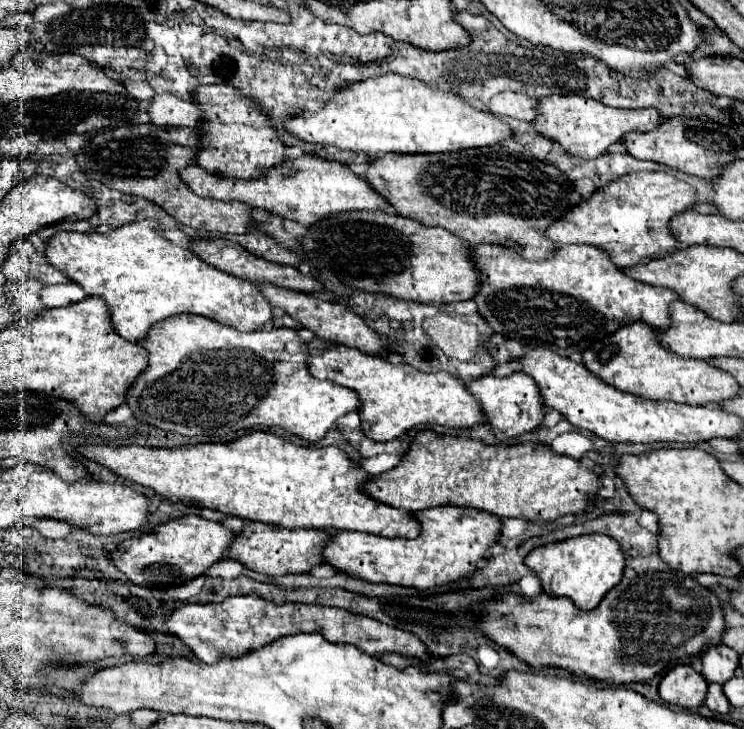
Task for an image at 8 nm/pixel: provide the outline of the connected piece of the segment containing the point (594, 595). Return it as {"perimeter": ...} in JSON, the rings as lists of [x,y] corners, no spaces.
{"perimeter":[[[584,535],[570,537],[568,541],[540,545],[530,551],[526,565],[540,577],[544,593],[554,597],[568,597],[580,609],[598,607],[600,599],[616,587],[624,577],[624,551],[616,539],[608,535]]]}

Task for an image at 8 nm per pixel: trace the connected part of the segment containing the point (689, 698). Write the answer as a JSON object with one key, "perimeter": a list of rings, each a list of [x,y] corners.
{"perimeter":[[[676,665],[674,669],[670,669],[658,687],[660,697],[666,703],[688,709],[700,707],[706,699],[706,691],[706,679],[700,673],[696,673],[690,665]]]}

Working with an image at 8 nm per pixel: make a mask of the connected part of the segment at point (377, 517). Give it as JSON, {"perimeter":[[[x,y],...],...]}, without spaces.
{"perimeter":[[[256,431],[244,435],[230,443],[206,443],[206,445],[186,445],[186,447],[140,447],[140,445],[82,445],[78,449],[84,457],[108,467],[124,479],[152,487],[158,495],[172,501],[194,501],[208,509],[218,509],[222,513],[238,515],[250,521],[262,521],[270,525],[280,525],[286,529],[348,529],[376,533],[384,537],[418,537],[422,527],[414,513],[404,509],[394,509],[374,497],[370,497],[364,487],[372,479],[358,463],[354,463],[338,447],[304,447],[288,441],[282,435],[268,431]]]}

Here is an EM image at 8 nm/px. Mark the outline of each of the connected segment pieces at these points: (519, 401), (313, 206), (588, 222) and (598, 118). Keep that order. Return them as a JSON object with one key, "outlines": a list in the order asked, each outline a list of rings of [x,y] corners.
{"outlines":[[[[518,371],[506,377],[496,377],[496,375],[484,375],[480,379],[474,379],[468,383],[468,389],[478,397],[482,411],[486,411],[486,419],[492,425],[492,431],[498,439],[508,439],[508,437],[518,437],[524,433],[534,431],[536,427],[542,425],[544,419],[544,399],[540,395],[538,383]]],[[[298,157],[294,161],[286,161],[284,165],[268,169],[262,179],[256,181],[240,181],[232,177],[220,177],[210,171],[204,171],[198,165],[186,167],[180,171],[180,177],[196,191],[200,197],[212,197],[222,201],[242,201],[258,209],[268,209],[280,217],[298,221],[302,225],[316,225],[328,215],[344,213],[344,211],[382,211],[388,201],[366,183],[364,177],[356,175],[348,165],[338,161],[328,161],[322,157]]],[[[628,173],[616,179],[616,183],[610,183],[604,189],[598,189],[580,207],[574,207],[568,215],[564,215],[564,219],[558,219],[552,227],[548,227],[548,237],[560,245],[564,243],[600,245],[606,251],[610,251],[612,261],[624,269],[634,265],[644,265],[648,261],[654,261],[678,251],[678,239],[670,229],[670,221],[674,219],[674,215],[680,215],[692,209],[696,205],[696,197],[698,197],[698,191],[692,185],[668,173]]],[[[550,95],[538,103],[538,117],[534,123],[534,129],[538,133],[550,137],[552,141],[558,141],[570,155],[576,155],[580,159],[596,159],[630,131],[654,131],[662,123],[662,115],[652,107],[616,109],[580,95]]]]}

